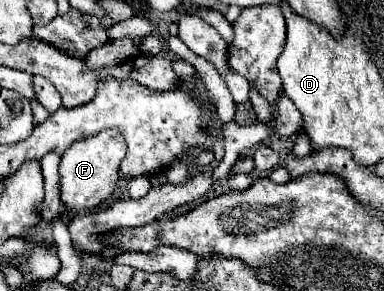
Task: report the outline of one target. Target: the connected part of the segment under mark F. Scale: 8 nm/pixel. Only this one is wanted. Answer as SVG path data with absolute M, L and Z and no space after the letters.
M106 129L94 137L76 141L60 161L60 201L68 209L94 209L112 197L118 185L118 169L126 155L126 141L114 129Z

